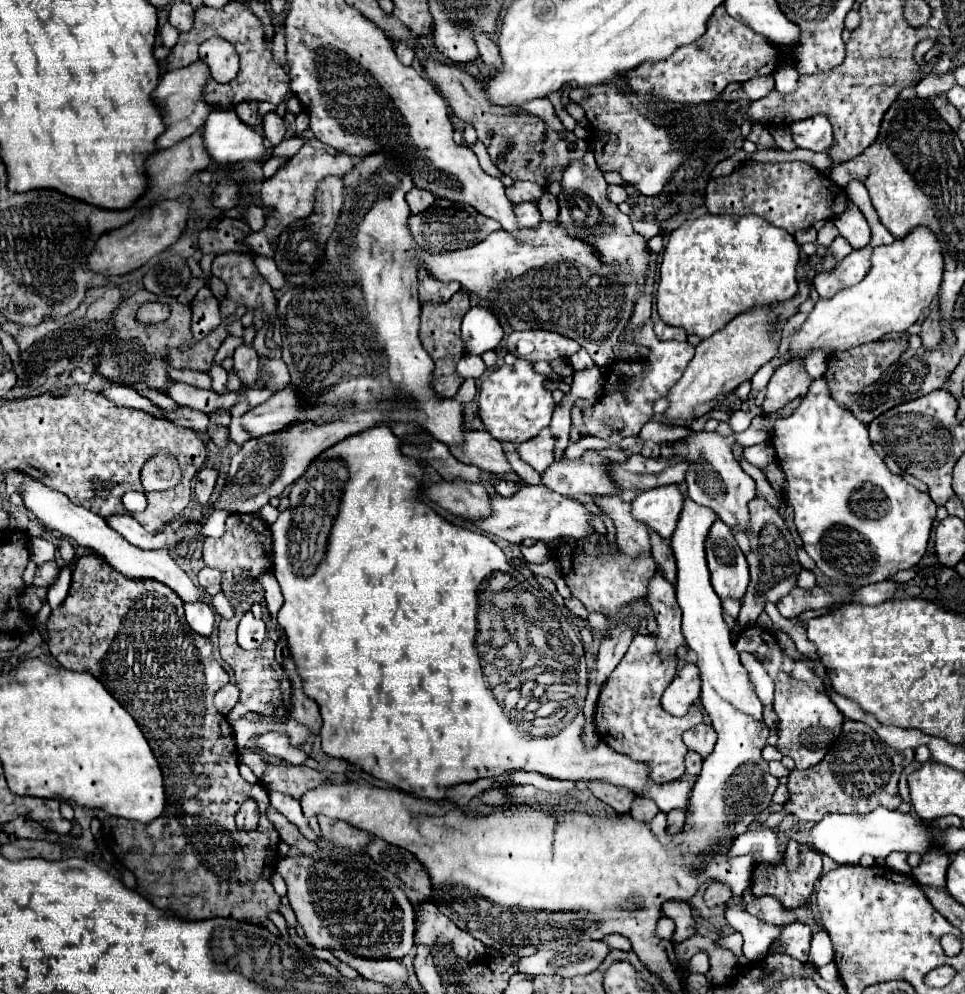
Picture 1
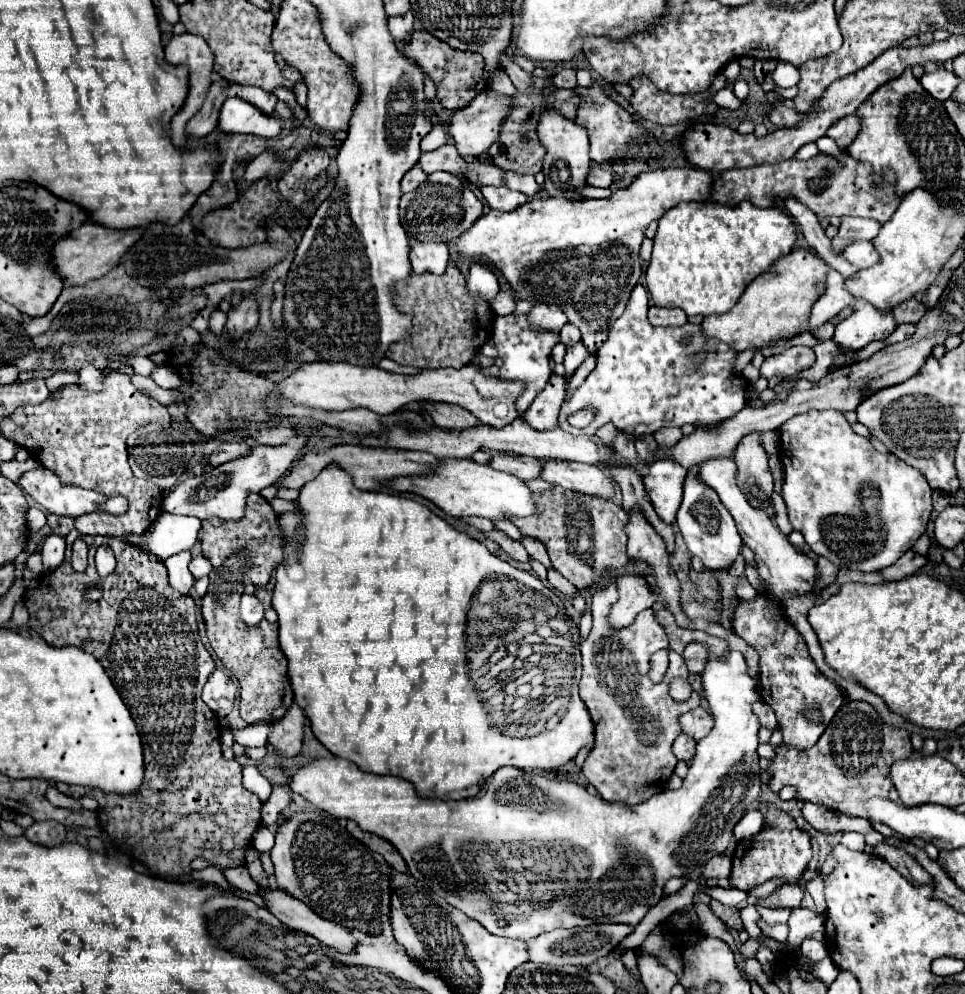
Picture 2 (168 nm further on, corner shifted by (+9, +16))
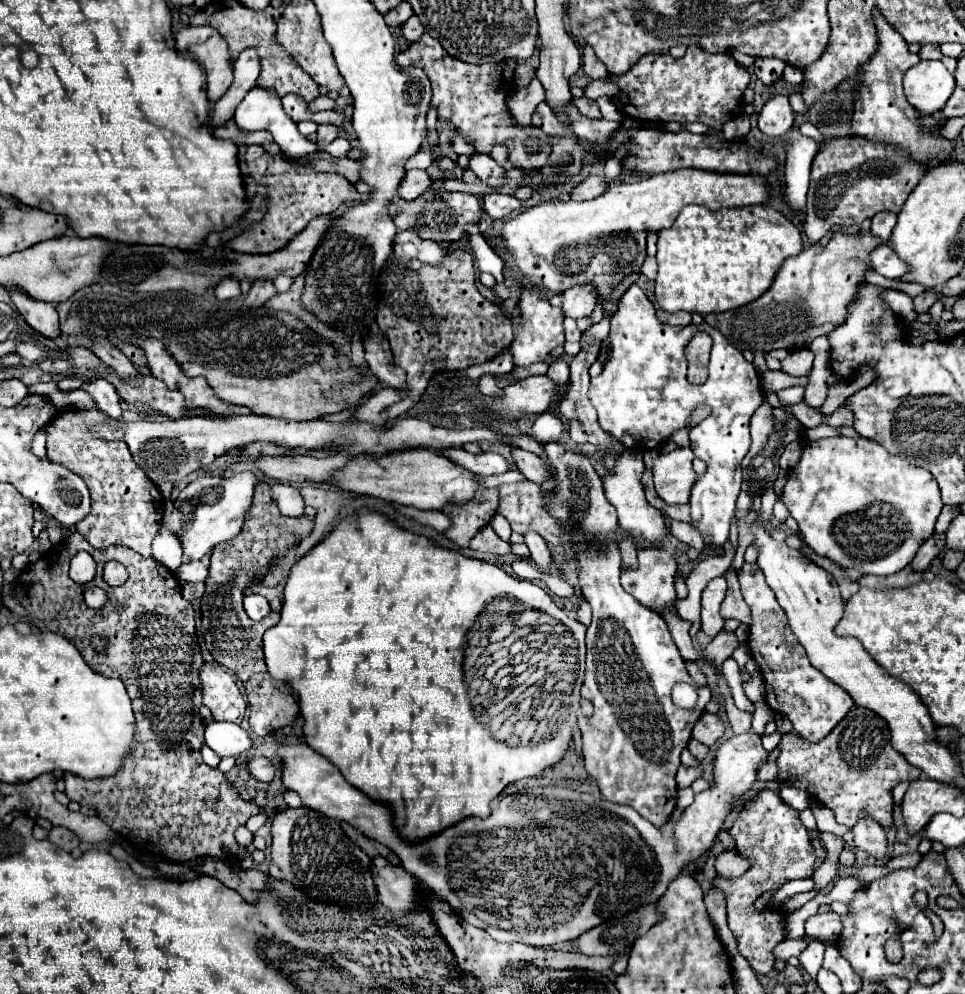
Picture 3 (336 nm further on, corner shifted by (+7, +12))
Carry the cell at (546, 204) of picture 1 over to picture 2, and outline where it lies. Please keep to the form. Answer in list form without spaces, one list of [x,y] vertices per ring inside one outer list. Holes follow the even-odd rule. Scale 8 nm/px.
[[[507,172],[505,180],[507,180],[507,188],[519,190],[529,198],[535,198],[539,194],[539,184],[535,182],[535,176],[521,176],[517,172]]]

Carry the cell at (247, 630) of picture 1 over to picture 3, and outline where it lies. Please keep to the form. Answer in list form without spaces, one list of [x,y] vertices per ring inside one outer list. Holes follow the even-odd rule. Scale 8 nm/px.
[[[249,594],[243,598],[243,604],[245,604],[245,612],[251,620],[263,620],[271,608],[269,608],[269,602],[267,598],[259,596],[259,594]]]

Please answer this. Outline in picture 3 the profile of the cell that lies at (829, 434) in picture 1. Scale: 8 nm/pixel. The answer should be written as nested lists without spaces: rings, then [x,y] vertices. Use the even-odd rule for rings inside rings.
[[[845,436],[821,438],[805,446],[799,464],[789,472],[783,488],[783,504],[797,520],[803,540],[817,554],[827,556],[843,568],[857,568],[879,576],[895,574],[911,564],[919,546],[935,532],[935,522],[943,508],[937,480],[929,470],[889,454],[875,440]]]

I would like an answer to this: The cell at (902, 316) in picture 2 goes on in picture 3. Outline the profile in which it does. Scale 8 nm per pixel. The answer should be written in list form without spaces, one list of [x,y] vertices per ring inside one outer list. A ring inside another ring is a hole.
[[[927,288],[921,296],[917,296],[913,302],[915,302],[915,310],[921,314],[921,312],[927,312],[931,306],[933,306],[933,302],[939,298],[939,294],[933,290],[933,288]]]

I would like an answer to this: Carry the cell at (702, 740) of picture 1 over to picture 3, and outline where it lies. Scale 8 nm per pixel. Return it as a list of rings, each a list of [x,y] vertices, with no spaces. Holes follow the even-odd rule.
[[[707,712],[699,718],[699,722],[693,728],[693,738],[705,746],[713,746],[723,734],[725,734],[723,720],[719,716],[713,716]]]

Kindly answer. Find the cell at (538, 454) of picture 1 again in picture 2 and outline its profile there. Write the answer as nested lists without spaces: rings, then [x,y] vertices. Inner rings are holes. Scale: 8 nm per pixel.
[[[553,374],[541,396],[533,400],[533,408],[525,412],[523,420],[533,428],[533,430],[555,430],[559,426],[559,408],[565,400],[565,378]]]

